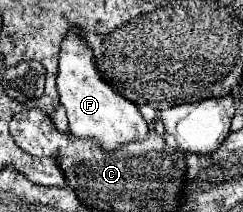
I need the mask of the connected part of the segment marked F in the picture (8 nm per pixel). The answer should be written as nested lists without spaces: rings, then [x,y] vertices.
[[[71,31],[65,37],[59,53],[59,75],[57,75],[57,91],[61,97],[61,105],[67,111],[71,133],[79,139],[95,139],[103,151],[115,151],[121,145],[131,141],[147,139],[149,125],[139,113],[137,105],[119,95],[111,85],[107,85],[93,63],[93,51],[81,41],[79,31]]]

